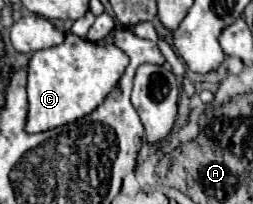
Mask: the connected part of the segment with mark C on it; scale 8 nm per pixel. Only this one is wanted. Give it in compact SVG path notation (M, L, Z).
M75 34L59 46L37 50L27 66L29 114L25 130L37 134L87 116L105 100L107 92L115 88L127 64L127 54L117 46L101 46Z

